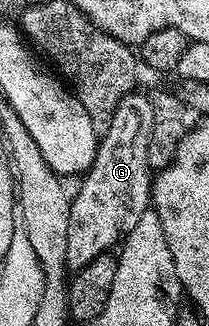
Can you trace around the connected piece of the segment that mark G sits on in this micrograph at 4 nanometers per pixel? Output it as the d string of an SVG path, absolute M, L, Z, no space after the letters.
M134 90L123 97L119 106L115 106L115 114L109 123L109 129L100 137L95 154L95 162L84 173L80 181L81 189L77 196L72 197L69 206L69 221L67 222L67 258L65 267L76 270L87 266L99 258L99 254L116 249L124 240L125 235L143 218L143 214L151 208L151 169L147 162L147 146L151 138L151 114L153 102L148 95L140 96L140 91Z

